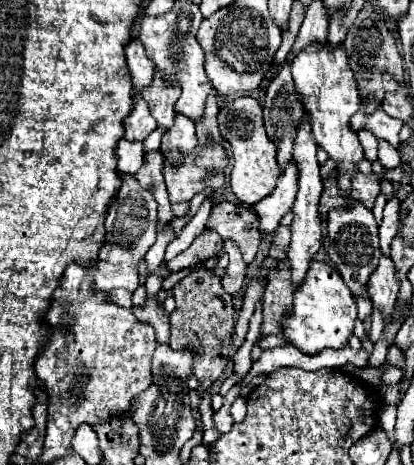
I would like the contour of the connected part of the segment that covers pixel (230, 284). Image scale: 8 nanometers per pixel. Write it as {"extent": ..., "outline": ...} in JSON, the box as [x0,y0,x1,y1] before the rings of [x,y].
{"extent":[221,241,247,295],"outline":[[[233,241],[225,243],[225,251],[229,253],[229,267],[225,269],[225,275],[221,277],[221,285],[229,295],[237,295],[245,285],[247,263],[241,259],[241,253],[237,253],[237,245],[233,245]]]}

